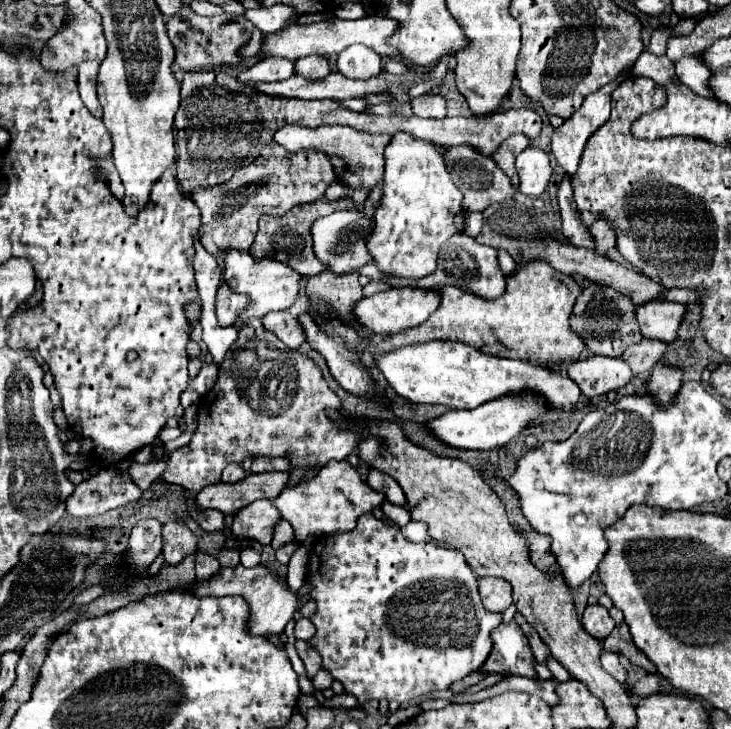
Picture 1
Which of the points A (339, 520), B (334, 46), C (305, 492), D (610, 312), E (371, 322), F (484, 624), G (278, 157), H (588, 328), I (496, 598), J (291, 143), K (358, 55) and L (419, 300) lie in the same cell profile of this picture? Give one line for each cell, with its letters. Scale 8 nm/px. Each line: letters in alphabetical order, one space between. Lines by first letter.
A C
B
D H
E L
F
G
I
J
K

